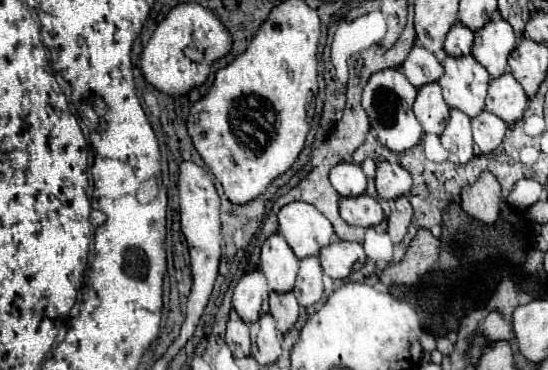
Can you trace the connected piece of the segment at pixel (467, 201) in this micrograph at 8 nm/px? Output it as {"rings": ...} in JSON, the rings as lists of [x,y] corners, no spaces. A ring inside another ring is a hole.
{"rings":[[[482,173],[474,185],[462,189],[462,209],[482,221],[492,225],[500,215],[500,183],[492,173]]]}

